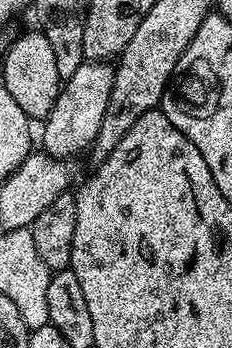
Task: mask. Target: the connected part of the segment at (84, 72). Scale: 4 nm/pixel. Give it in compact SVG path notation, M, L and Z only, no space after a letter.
M85 60L60 86L60 94L54 103L54 107L49 111L48 116L43 118L44 125L44 145L43 152L49 157L59 157L61 159L72 159L75 153L80 153L98 135L98 127L102 123L102 115L106 115L106 103L110 103L110 87L112 86L113 66L108 61Z

